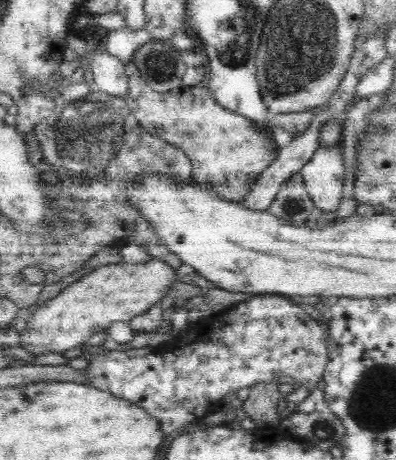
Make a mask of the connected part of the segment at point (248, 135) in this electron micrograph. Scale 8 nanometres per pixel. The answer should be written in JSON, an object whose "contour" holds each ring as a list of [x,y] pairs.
{"contour":[[[132,59],[125,66],[129,88],[123,98],[142,127],[190,157],[194,181],[210,185],[226,201],[242,201],[250,193],[254,179],[258,179],[278,155],[280,146],[272,130],[260,128],[250,118],[220,107],[207,88],[183,85],[158,93],[142,79]]]}

